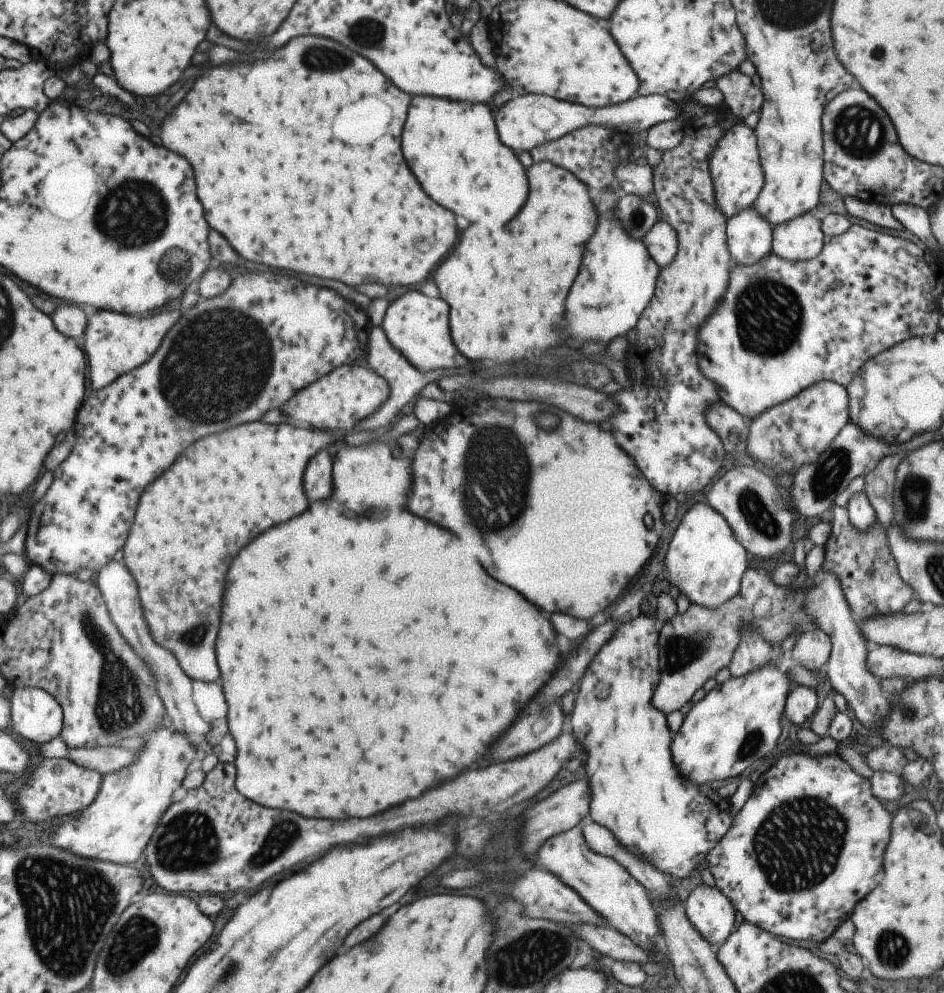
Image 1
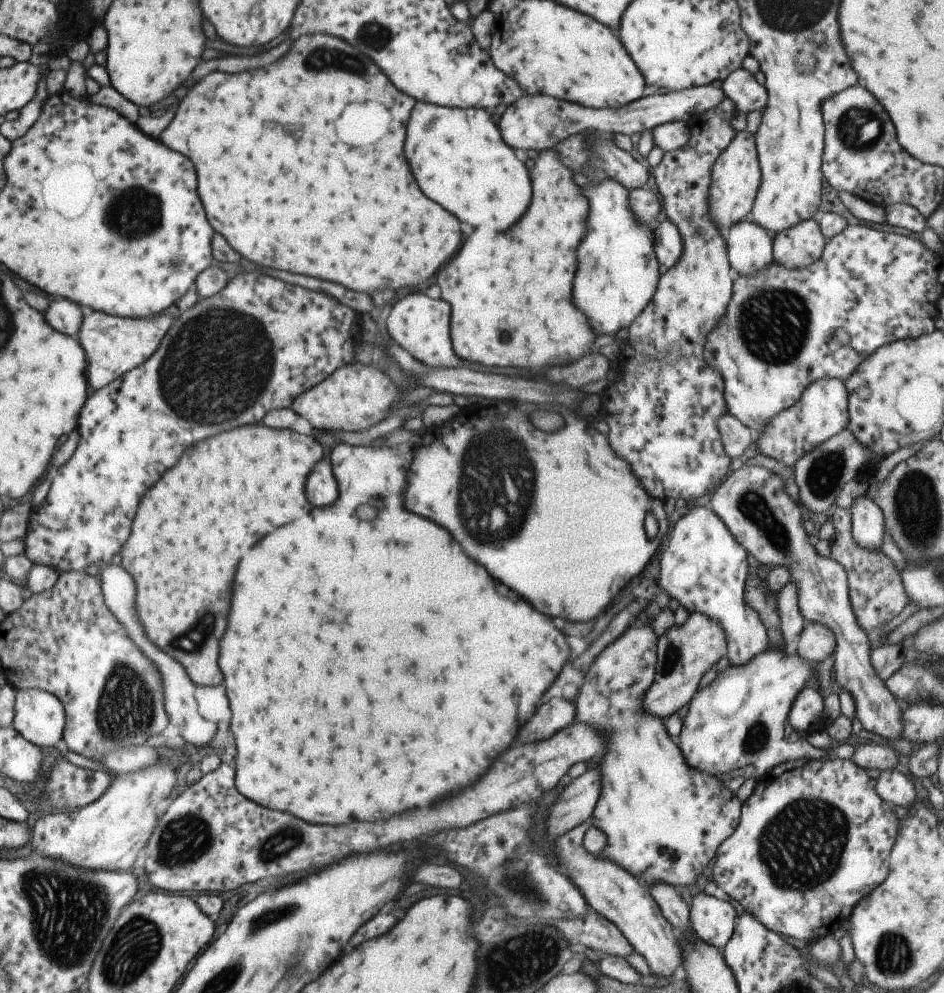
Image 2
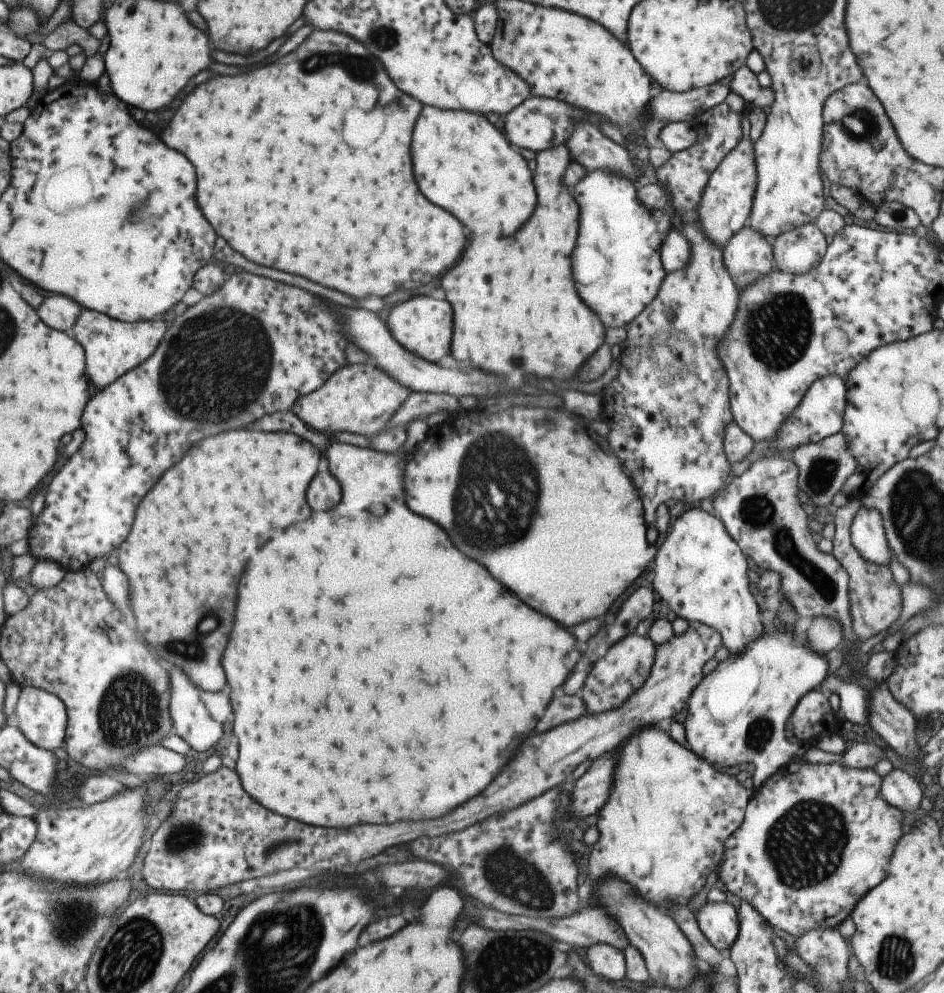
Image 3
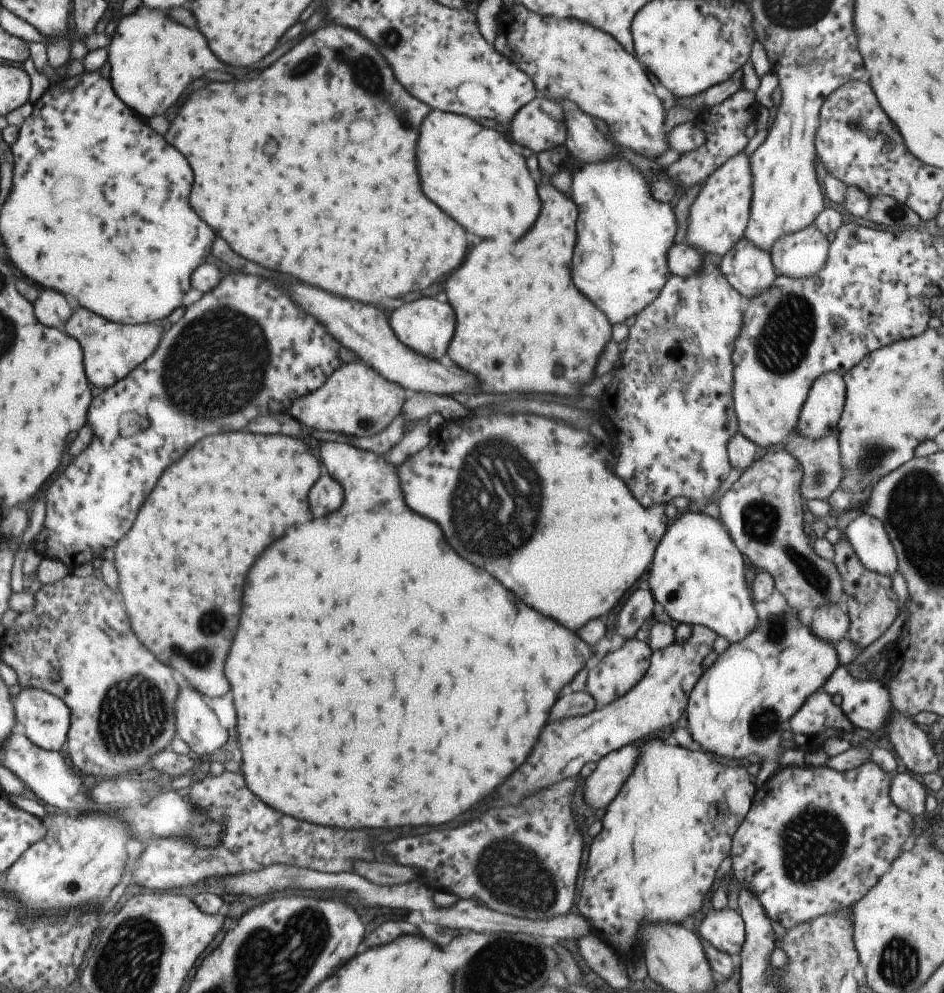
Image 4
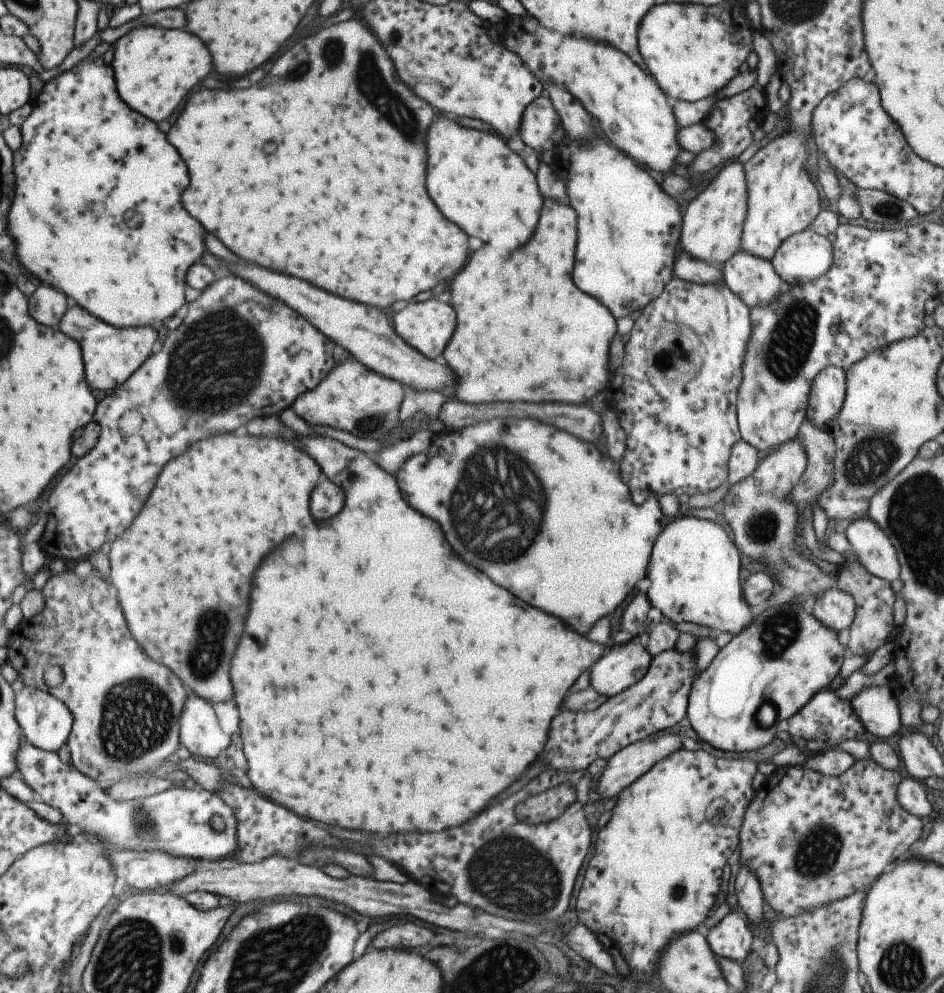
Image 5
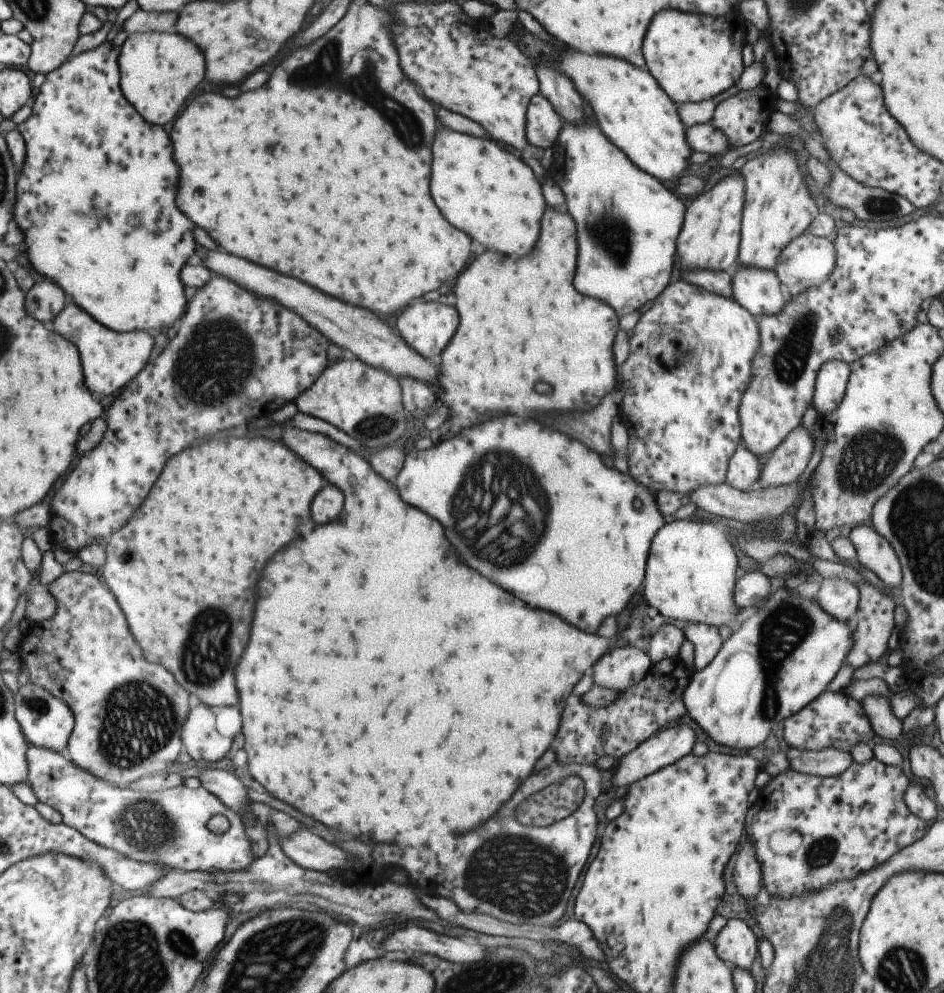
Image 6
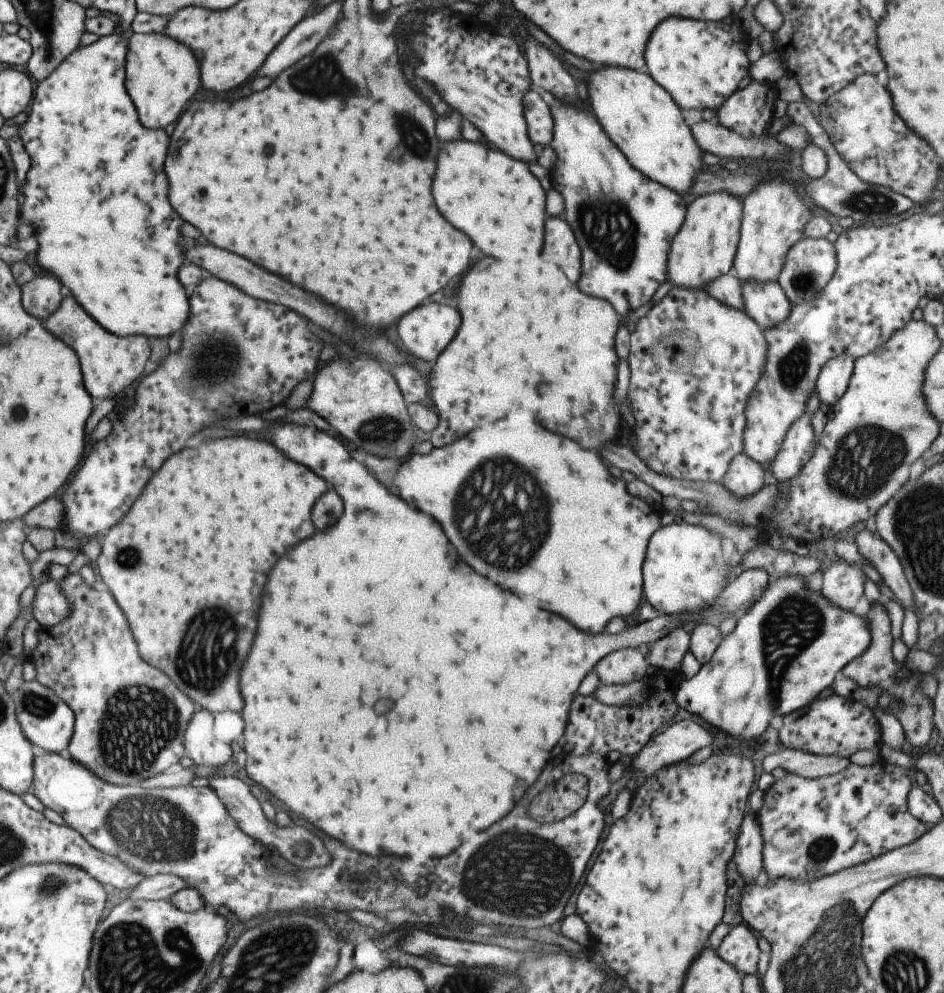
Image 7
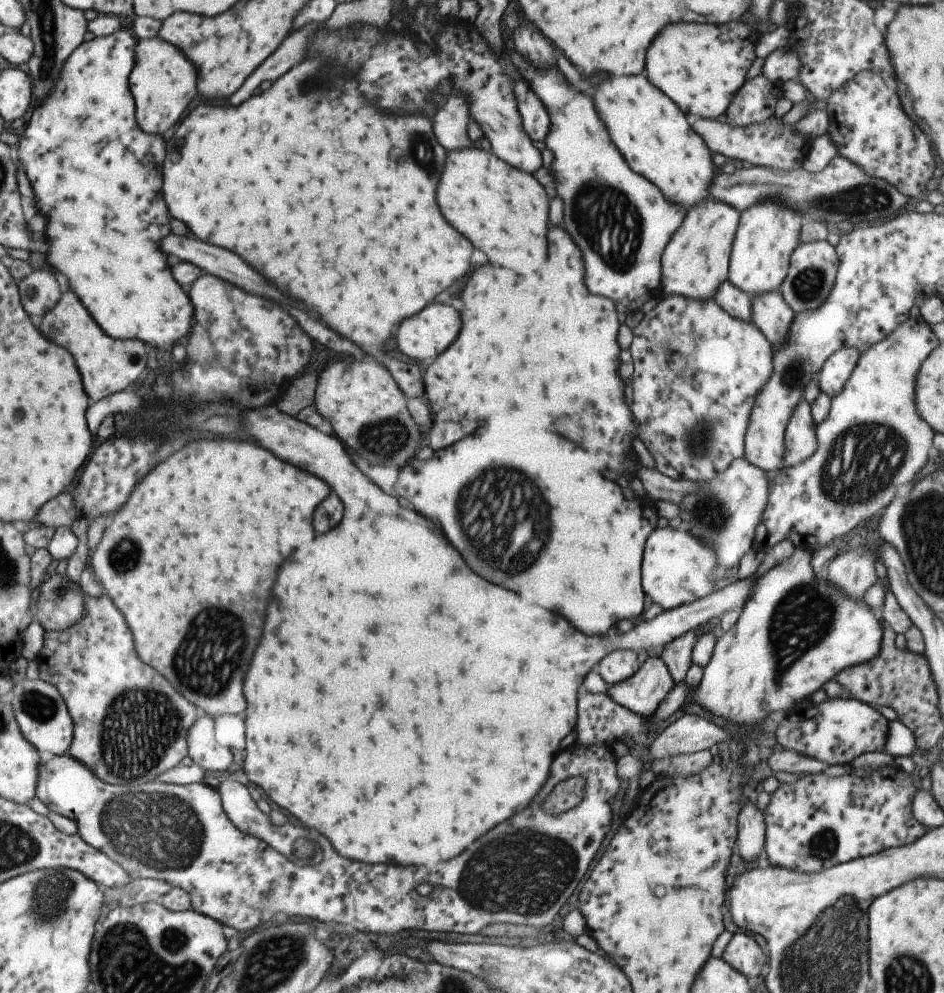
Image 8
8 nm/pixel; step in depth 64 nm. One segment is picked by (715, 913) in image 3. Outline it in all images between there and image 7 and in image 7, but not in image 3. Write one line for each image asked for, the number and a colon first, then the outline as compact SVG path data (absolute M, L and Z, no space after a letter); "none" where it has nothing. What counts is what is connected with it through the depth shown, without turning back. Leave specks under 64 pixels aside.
4: M721 908L709 910L699 924L699 938L705 940L713 950L719 950L731 958L739 956L745 942L745 926L735 910Z
5: M729 912L707 932L705 940L715 956L733 960L741 966L741 962L745 962L745 958L751 954L753 936L745 920L739 918L737 912Z
6: M731 918L725 922L725 926L717 932L713 948L715 954L727 964L727 966L737 966L741 970L749 970L755 952L757 952L757 944L755 944L755 936L753 932L747 928L745 920L737 920Z
7: M743 922L729 928L715 952L721 960L731 964L743 976L751 976L757 972L757 938L751 934L751 928L747 928Z

